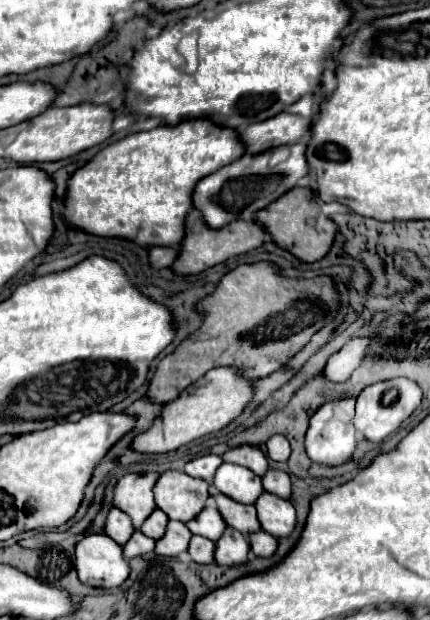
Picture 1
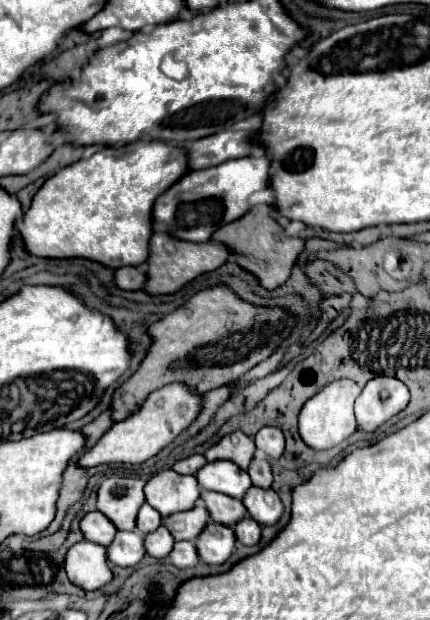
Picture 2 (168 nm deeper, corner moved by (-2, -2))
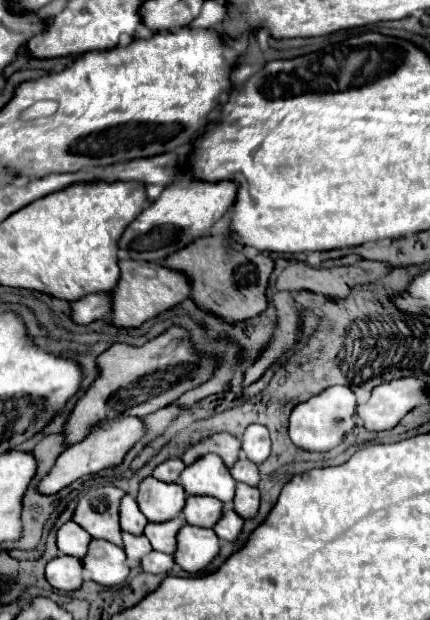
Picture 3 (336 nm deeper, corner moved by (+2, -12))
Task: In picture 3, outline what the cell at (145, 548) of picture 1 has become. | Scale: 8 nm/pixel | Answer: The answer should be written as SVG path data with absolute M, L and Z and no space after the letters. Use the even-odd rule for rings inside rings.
M92 540L90 548L88 548L88 554L82 558L82 566L84 580L94 581L100 586L118 586L130 574L130 568L126 566L124 550L116 544L110 544L108 540Z

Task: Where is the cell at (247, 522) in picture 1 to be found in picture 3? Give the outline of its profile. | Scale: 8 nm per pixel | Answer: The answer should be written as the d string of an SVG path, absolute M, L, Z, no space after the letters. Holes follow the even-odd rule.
M188 496L186 506L182 508L182 516L192 526L214 528L218 518L222 516L224 504L214 500L212 496Z

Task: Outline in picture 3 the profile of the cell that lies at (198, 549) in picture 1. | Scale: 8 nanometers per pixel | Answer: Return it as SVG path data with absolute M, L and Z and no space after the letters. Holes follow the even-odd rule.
M150 552L140 560L140 566L144 572L150 574L168 574L174 566L174 558L170 554L162 554L162 552Z

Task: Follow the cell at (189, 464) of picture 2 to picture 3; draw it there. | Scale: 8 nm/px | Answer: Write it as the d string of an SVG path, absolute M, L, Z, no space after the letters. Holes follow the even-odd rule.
M168 458L160 466L154 468L152 476L162 482L176 482L182 470L184 470L184 462L180 458Z

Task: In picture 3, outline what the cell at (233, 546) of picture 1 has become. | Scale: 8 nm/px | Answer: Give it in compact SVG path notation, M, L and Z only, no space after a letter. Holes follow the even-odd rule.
M184 524L178 530L178 550L174 552L174 562L186 572L202 572L220 550L220 540L210 528Z

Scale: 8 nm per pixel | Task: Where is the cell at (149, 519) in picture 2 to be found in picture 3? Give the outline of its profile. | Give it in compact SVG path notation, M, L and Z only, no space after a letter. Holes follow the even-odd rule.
M124 496L122 504L120 504L120 524L124 532L130 534L142 534L144 526L148 524L146 516L138 510L138 504L132 496Z

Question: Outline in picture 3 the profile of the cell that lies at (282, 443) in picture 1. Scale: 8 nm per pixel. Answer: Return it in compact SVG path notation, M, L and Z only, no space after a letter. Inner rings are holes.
M250 424L246 432L242 434L242 450L248 460L260 464L270 456L270 438L266 432L266 426L262 424Z

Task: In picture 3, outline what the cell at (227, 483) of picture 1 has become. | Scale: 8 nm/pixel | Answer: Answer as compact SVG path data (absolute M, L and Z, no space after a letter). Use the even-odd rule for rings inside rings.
M206 454L184 468L180 476L180 486L192 496L214 496L224 504L230 504L234 498L236 480L230 476L230 470L218 456Z

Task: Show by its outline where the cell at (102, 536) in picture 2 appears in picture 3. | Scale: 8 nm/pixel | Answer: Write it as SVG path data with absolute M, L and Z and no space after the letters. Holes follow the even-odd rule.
M66 522L58 528L56 532L56 546L62 554L82 558L86 556L88 544L90 544L90 534L86 534L76 522Z

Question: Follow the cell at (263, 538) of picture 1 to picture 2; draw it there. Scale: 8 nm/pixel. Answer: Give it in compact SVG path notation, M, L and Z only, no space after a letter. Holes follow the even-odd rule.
M244 518L242 522L238 522L234 526L234 532L236 532L238 542L242 542L244 546L256 546L260 542L260 538L262 538L260 524L254 522L252 518Z

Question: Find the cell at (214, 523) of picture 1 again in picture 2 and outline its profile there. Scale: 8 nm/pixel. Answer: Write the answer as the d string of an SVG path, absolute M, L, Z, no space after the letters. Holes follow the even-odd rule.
M198 500L192 510L172 514L164 520L164 524L168 526L168 530L176 540L196 540L206 528L208 520L210 520L208 510L202 504L202 500Z

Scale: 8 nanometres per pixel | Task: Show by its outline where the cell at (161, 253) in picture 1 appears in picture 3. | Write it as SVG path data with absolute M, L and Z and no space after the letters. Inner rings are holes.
M100 292L100 294L88 294L74 304L70 304L70 316L78 326L86 326L94 320L106 318L112 310L110 304L110 294Z

